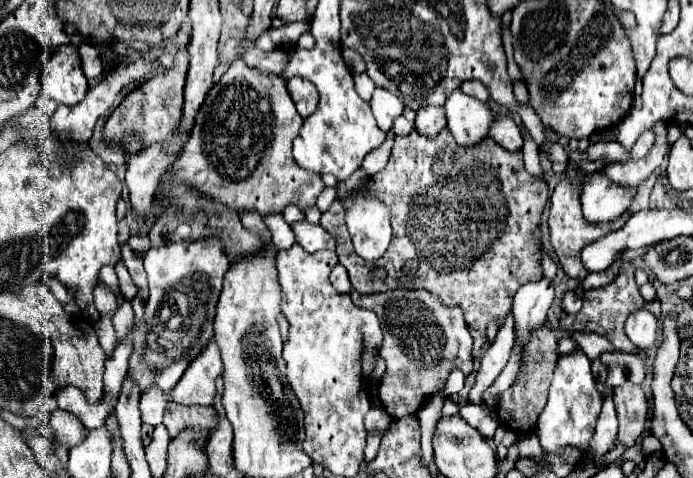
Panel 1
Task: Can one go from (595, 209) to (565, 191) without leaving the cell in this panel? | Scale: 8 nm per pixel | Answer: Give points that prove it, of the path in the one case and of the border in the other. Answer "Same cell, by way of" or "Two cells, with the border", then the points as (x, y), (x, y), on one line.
Two cells, with the border (581, 187), (581, 207), (583, 217), (588, 222), (608, 223), (629, 211)

